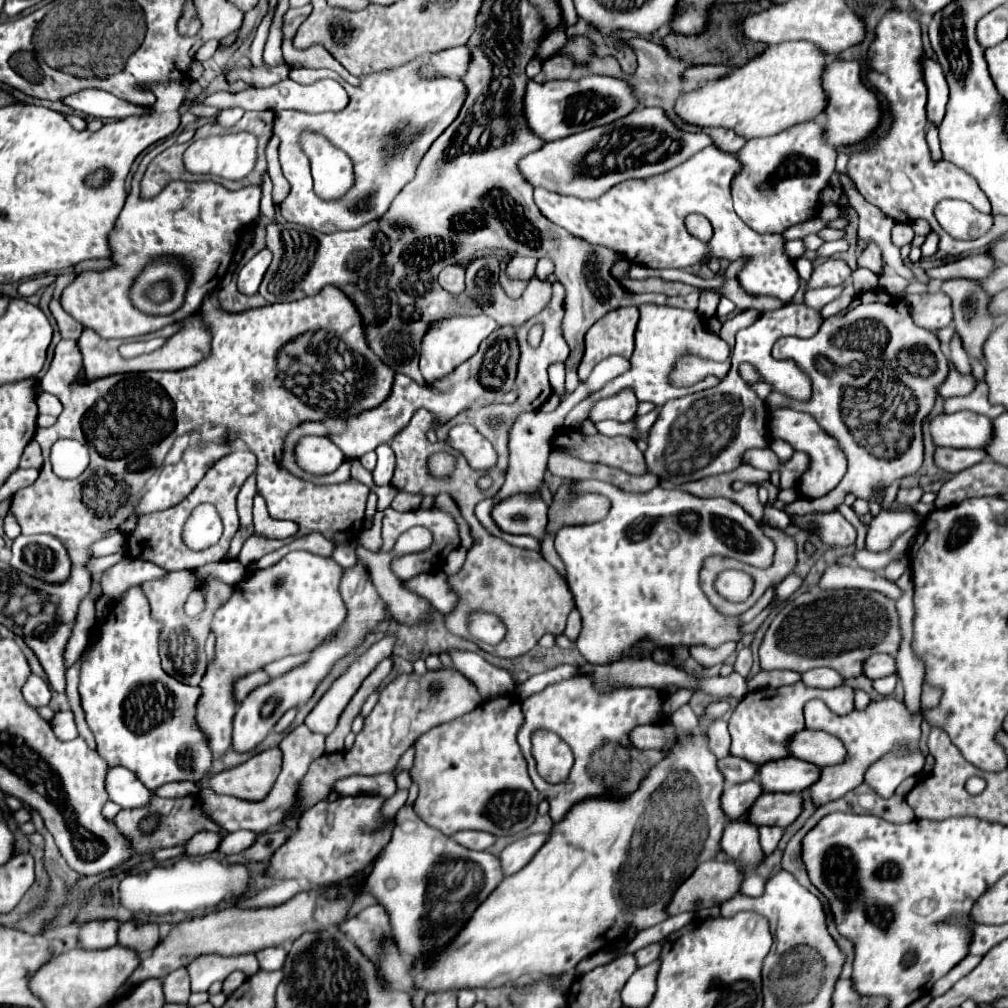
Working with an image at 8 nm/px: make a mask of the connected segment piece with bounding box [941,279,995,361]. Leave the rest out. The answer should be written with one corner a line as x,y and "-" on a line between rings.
949,279
941,285
941,291
953,301
953,323
965,351
973,359
983,361
983,343
995,329
987,309
991,297
973,279

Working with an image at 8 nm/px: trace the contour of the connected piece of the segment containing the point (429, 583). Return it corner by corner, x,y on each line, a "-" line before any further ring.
445,571
421,573
421,575
405,581
405,585
409,585
409,589
413,589
415,593
421,593
425,599
429,599
431,605
437,611
441,611
441,615
449,615
457,605
457,593
447,583

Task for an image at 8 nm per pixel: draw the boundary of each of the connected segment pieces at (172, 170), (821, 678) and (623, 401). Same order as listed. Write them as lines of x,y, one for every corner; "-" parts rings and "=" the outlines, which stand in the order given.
173,145
165,149
161,155
157,155
141,181
141,199
151,199
163,191
163,187
171,181
193,181
193,173
189,173
183,165
183,153
187,145
=
819,667
815,669
815,673
807,671
803,673
803,681
805,685
815,685
815,687
837,687
837,685
843,685
845,677
839,675
835,669
829,669
829,667
=
619,393
609,399
595,401
589,411
589,419
599,423
603,419
617,419
617,421
631,421
637,411
637,397
633,393

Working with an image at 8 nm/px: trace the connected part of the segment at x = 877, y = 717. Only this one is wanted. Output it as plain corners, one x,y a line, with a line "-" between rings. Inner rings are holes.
923,685
923,693
921,693
921,707
919,711
913,715
907,705
903,701
897,699
883,699
883,701
873,701
865,711
853,711
847,715
835,715
821,699
811,699
805,705
805,726
811,730
829,731
835,733
835,737
839,737
845,747
847,747
847,759
841,765
833,765
833,767
825,767
821,769
821,779
811,785
811,795
815,805
825,805
829,801
841,799
847,791
855,789
857,785
863,783
863,775
869,769
871,763
875,763
877,759
881,759
885,753
889,753
889,749
897,749
899,745
907,745
909,749
917,749
919,743
919,735
921,735
921,721
923,721
923,713
927,709
933,709
939,705
941,699
941,689
931,687
931,685

